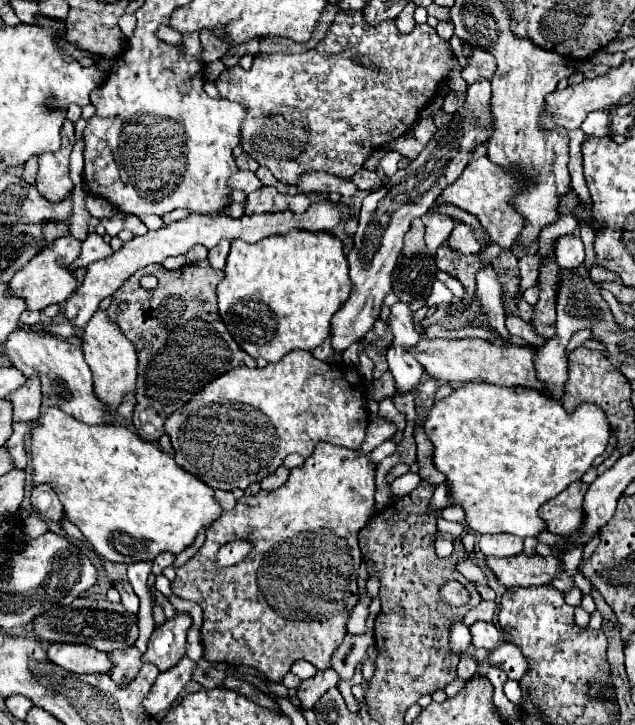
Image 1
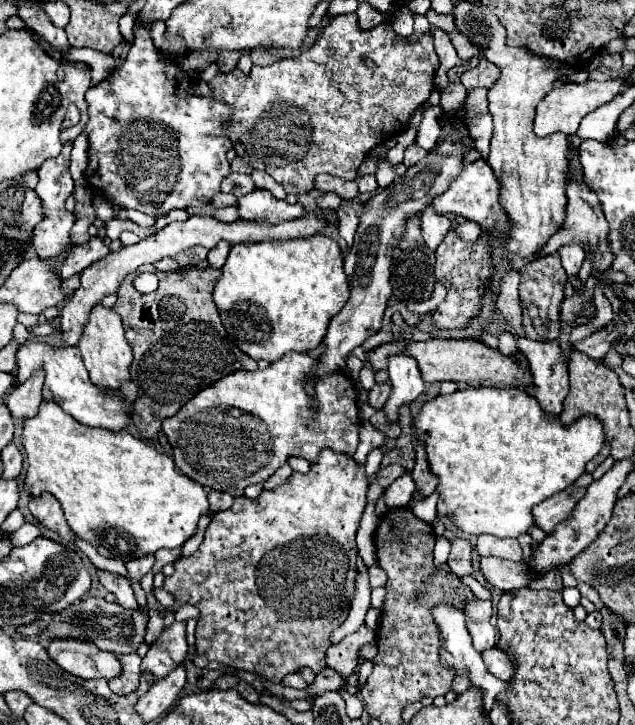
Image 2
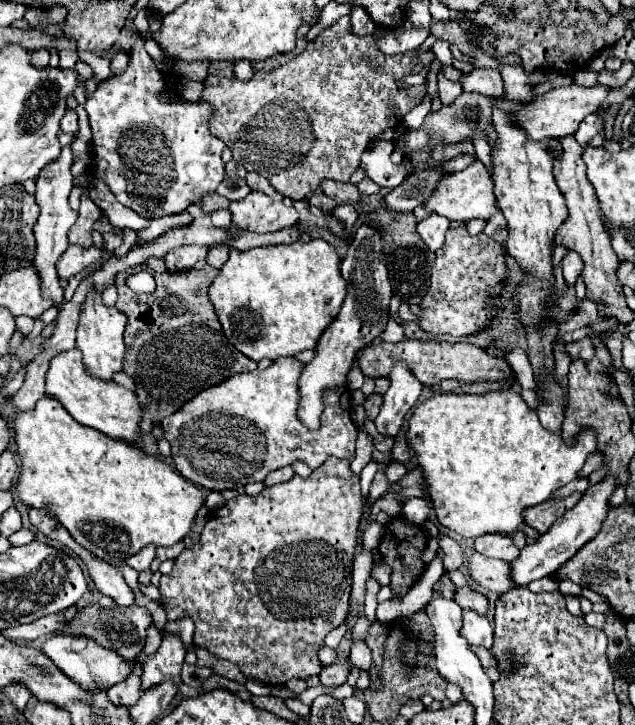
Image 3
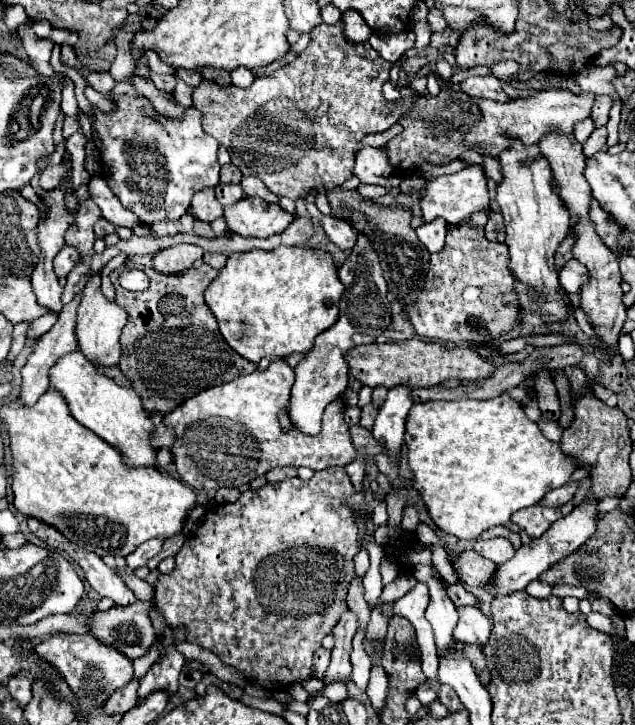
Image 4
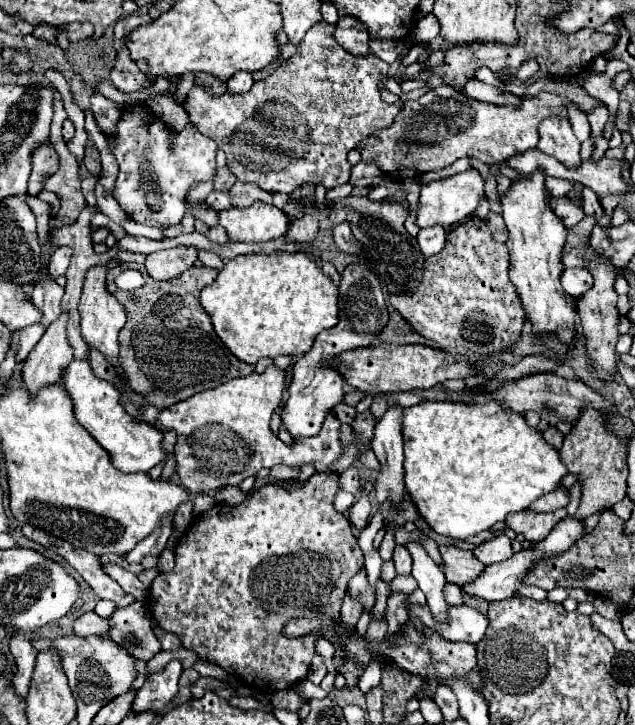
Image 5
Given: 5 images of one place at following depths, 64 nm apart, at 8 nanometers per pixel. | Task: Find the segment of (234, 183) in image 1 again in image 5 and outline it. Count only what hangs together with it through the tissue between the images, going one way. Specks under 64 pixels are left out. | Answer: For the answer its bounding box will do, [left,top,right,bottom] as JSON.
[204,192,230,212]

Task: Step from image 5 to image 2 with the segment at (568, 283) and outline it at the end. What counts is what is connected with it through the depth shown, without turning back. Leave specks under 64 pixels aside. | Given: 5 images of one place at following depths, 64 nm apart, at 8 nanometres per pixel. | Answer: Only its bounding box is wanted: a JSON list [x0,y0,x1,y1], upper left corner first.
[558,244,584,276]

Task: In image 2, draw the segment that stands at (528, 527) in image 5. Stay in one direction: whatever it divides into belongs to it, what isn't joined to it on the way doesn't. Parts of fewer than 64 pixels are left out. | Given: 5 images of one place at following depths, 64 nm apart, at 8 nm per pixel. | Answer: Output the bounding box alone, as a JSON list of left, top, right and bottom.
[532,486,586,534]

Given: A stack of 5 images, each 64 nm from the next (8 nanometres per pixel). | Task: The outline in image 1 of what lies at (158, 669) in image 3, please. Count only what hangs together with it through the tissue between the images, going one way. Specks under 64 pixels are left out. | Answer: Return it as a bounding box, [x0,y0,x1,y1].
[142,614,192,672]

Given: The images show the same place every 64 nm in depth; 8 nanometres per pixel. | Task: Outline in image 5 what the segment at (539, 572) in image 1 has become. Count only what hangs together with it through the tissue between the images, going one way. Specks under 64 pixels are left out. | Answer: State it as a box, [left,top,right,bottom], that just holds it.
[438,546,484,586]

